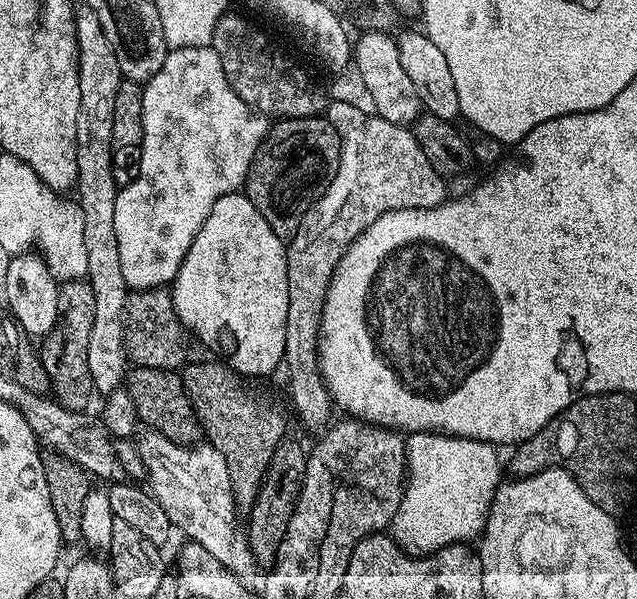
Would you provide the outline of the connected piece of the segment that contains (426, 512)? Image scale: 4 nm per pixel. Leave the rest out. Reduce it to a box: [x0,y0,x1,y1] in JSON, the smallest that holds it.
[390,432,502,556]

